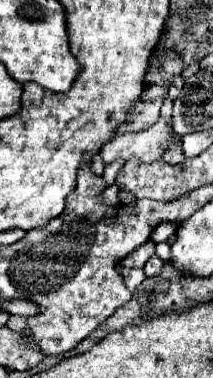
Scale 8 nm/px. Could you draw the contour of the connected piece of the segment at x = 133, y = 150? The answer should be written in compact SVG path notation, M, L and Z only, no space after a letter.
M159 118L159 122L147 130L115 134L103 144L101 158L105 164L119 158L129 160L133 156L141 162L153 162L163 156L171 142L181 142L181 138L171 128L171 118Z

